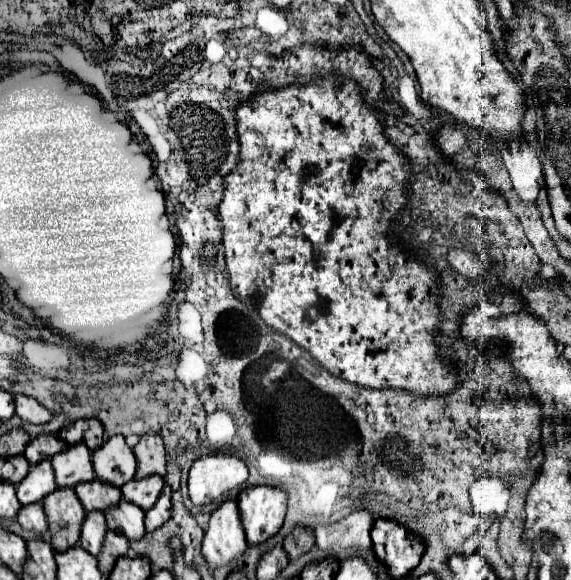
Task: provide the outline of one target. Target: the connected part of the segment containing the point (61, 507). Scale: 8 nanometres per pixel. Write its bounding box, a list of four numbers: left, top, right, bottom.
[42,488,86,552]

